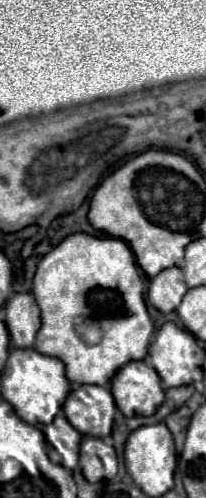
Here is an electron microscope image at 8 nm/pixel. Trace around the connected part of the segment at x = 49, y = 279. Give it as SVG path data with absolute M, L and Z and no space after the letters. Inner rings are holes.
M87 233L65 237L39 261L33 277L33 295L43 321L35 349L61 359L71 383L107 385L125 363L147 355L155 327L143 301L143 281L133 251L125 241ZM87 321L95 321L101 327L101 343L89 345L79 337L77 325Z

